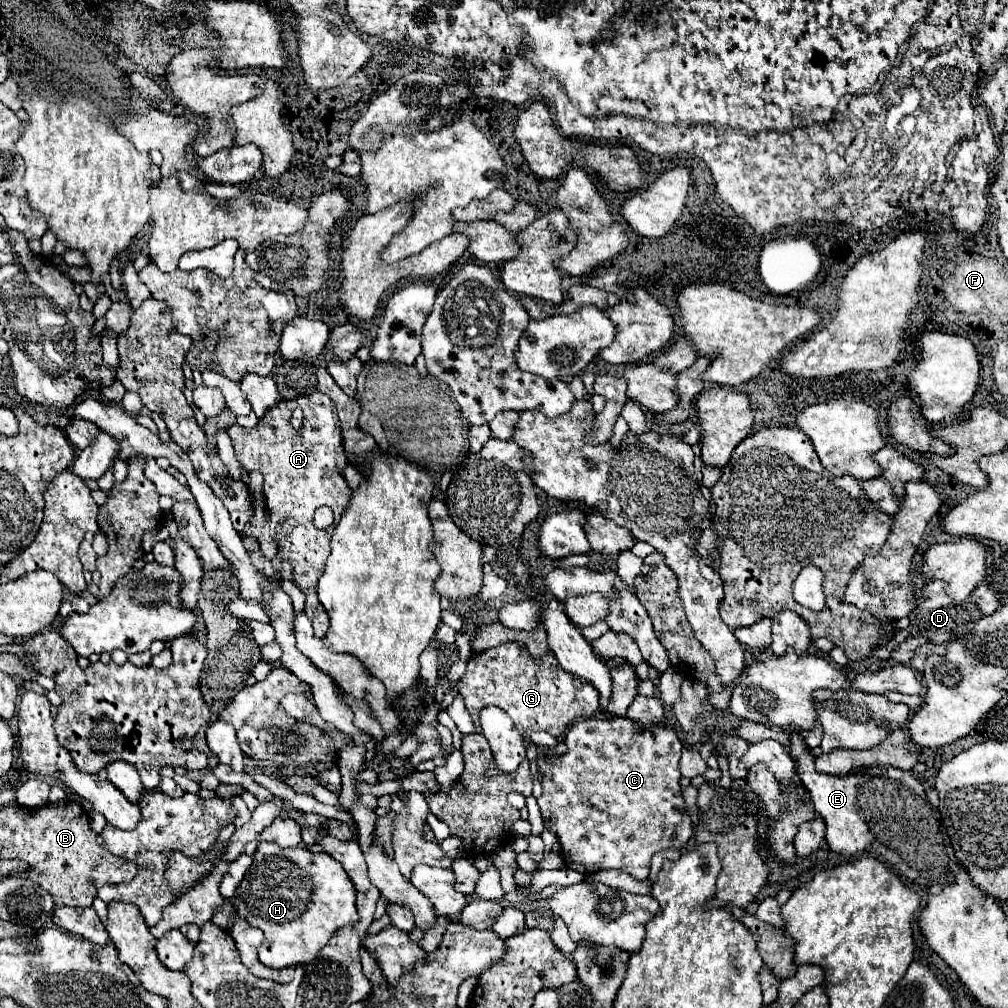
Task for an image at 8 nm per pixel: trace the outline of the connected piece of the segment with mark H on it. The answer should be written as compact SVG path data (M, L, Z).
M260 843L236 897L232 899L240 917L264 931L258 959L274 969L310 963L320 949L344 925L356 923L356 887L344 867L328 853L312 853L306 847L282 849Z

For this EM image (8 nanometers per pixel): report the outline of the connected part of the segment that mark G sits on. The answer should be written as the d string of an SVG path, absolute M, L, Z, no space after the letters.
M504 643L472 655L466 667L466 675L458 681L458 691L462 693L466 709L474 719L476 733L480 733L478 715L488 705L504 709L522 737L528 737L534 731L560 735L572 721L590 717L599 710L599 693L592 691L592 685L584 685L584 681L568 677L552 653L540 661L534 661L528 651L520 649L516 643Z

